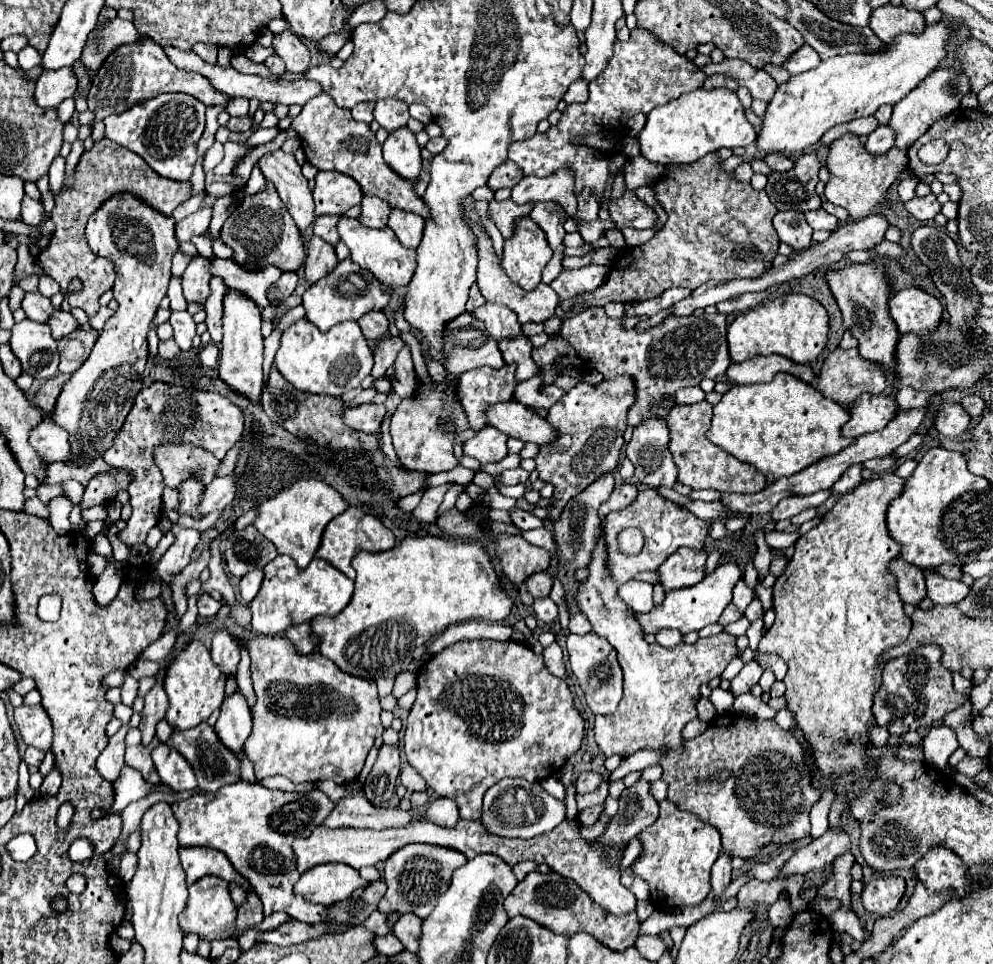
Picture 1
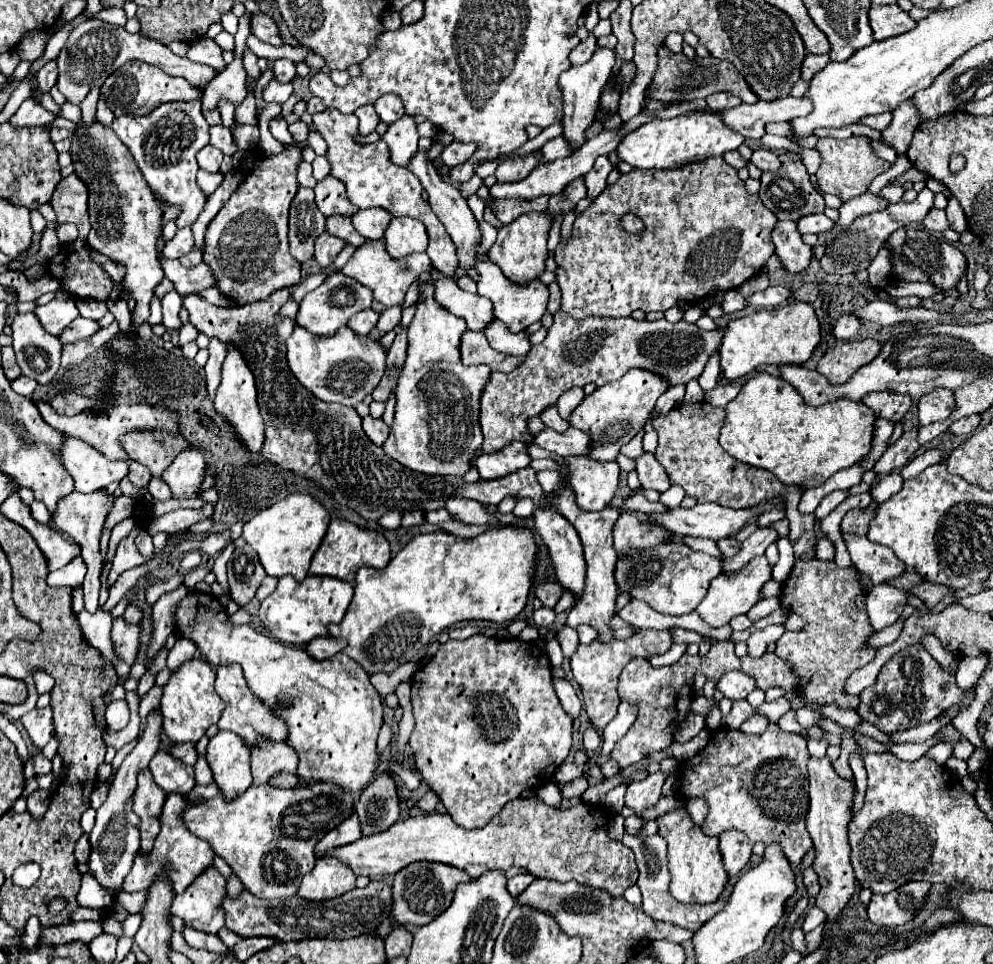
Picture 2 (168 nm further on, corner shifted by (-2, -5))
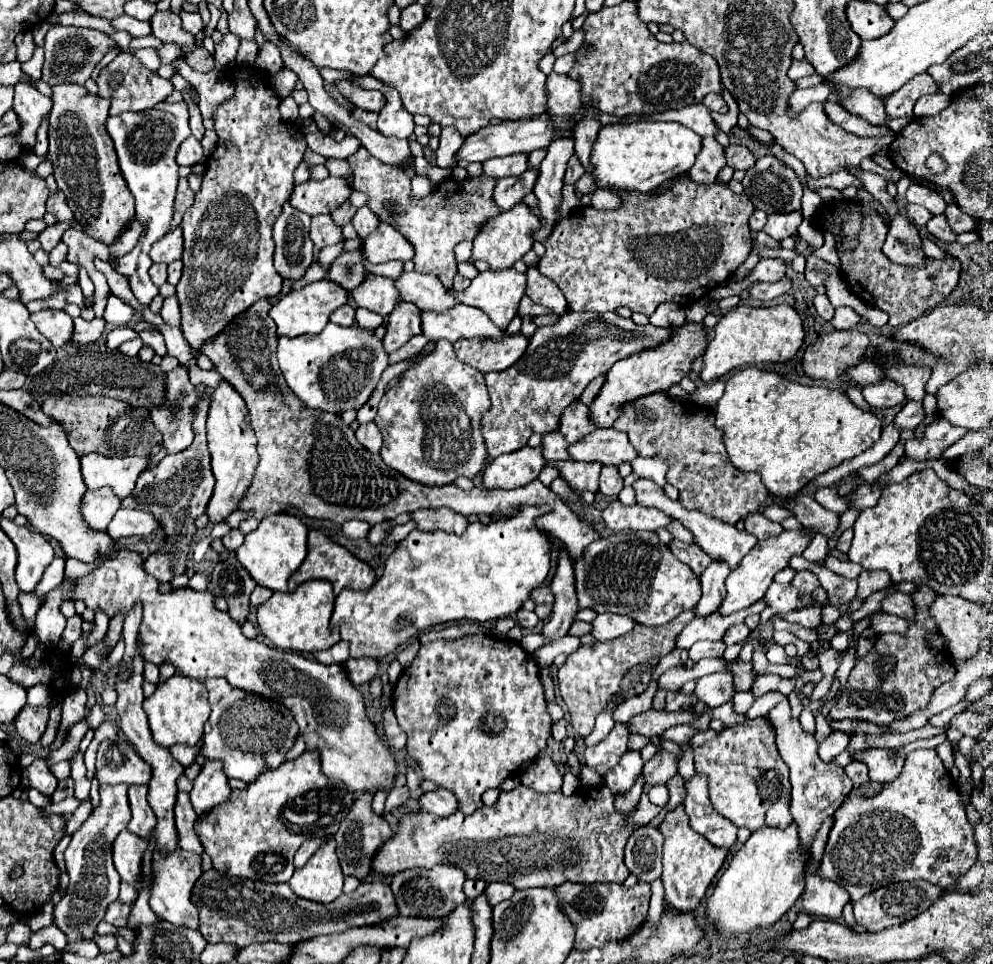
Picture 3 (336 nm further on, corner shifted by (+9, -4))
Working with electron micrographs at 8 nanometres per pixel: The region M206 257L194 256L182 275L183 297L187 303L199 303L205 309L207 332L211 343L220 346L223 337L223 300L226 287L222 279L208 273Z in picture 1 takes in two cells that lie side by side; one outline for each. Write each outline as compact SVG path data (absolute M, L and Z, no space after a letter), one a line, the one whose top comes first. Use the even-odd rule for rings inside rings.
M194 256L185 268L182 275L183 297L187 303L199 303L204 306L211 293L210 282L212 276L208 273L208 261L206 257Z
M212 277L210 282L211 293L209 298L202 307L205 309L207 318L205 323L207 324L207 332L210 336L211 343L220 346L223 337L222 331L222 317L223 317L223 300L226 292L226 287L222 283L222 279L218 277Z

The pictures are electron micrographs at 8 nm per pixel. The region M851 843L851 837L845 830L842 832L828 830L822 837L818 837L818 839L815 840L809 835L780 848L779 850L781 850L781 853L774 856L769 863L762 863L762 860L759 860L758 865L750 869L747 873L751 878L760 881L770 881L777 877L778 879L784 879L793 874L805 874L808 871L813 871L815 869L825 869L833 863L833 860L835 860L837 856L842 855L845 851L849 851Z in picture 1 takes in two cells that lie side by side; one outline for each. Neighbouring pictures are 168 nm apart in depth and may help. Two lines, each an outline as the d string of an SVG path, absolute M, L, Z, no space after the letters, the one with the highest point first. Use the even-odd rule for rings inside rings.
M828 830L822 837L813 840L810 845L799 848L786 861L778 874L778 879L784 879L793 874L805 874L815 869L825 869L837 856L849 851L851 843L851 837L845 830L842 832Z
M811 835L800 840L797 839L793 843L780 848L781 853L774 856L769 863L762 863L762 860L759 860L758 865L750 869L747 873L751 878L760 881L770 881L773 878L777 878L782 867L786 864L786 861L788 861L799 848L802 849L802 847L810 845L811 842L813 842Z

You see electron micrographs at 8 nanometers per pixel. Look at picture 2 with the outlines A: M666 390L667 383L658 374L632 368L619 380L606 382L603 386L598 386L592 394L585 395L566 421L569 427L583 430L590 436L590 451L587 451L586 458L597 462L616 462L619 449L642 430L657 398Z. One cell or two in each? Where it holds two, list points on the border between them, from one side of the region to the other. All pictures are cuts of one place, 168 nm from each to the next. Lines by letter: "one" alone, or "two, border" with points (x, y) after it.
A: one

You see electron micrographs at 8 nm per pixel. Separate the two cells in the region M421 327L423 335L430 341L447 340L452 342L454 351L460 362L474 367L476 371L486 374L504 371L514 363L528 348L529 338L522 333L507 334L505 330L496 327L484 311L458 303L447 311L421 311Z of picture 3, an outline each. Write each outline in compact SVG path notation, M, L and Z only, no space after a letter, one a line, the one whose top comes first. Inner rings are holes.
M458 303L455 307L449 308L447 311L421 311L420 316L423 335L433 342L447 340L454 344L455 341L459 341L460 339L500 339L507 336L507 332L496 327L488 315L484 314L484 311L476 309L476 307L464 305L464 303Z
M516 333L500 339L460 339L455 341L453 347L460 362L486 374L512 367L526 351L528 344L526 335Z

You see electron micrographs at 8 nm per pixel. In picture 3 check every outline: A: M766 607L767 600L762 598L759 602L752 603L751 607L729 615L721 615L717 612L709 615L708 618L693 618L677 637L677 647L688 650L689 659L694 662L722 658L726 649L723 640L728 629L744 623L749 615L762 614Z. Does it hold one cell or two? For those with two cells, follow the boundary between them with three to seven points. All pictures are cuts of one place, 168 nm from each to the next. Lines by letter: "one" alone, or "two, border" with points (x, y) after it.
A: two, border (722, 640), (703, 638), (698, 640), (688, 650)

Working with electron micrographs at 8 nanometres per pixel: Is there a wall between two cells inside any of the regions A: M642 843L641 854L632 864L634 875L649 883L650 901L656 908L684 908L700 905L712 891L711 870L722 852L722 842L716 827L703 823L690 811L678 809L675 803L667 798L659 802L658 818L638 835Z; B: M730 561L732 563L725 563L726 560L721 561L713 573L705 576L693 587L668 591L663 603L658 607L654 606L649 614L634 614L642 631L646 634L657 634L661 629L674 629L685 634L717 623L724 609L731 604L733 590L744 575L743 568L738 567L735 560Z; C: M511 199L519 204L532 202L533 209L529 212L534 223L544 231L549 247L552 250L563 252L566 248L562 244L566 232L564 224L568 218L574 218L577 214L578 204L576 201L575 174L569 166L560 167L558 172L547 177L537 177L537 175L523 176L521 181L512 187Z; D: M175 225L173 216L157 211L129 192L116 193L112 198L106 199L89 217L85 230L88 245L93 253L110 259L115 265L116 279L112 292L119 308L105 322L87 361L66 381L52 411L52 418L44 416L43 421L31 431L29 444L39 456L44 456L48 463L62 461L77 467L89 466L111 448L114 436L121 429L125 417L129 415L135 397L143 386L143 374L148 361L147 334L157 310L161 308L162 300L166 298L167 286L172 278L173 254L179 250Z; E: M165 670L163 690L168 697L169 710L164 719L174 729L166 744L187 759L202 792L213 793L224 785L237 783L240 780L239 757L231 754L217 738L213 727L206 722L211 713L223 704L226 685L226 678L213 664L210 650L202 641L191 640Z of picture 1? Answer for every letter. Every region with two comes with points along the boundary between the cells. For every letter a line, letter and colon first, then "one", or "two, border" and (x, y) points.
A: one
B: one
C: two, border (534, 204), (538, 201), (556, 202), (568, 217)
D: two, border (52, 418), (68, 433), (71, 452), (74, 455), (87, 456), (92, 461)
E: two, border (205, 722), (200, 722), (188, 729), (181, 730), (176, 728), (174, 730)

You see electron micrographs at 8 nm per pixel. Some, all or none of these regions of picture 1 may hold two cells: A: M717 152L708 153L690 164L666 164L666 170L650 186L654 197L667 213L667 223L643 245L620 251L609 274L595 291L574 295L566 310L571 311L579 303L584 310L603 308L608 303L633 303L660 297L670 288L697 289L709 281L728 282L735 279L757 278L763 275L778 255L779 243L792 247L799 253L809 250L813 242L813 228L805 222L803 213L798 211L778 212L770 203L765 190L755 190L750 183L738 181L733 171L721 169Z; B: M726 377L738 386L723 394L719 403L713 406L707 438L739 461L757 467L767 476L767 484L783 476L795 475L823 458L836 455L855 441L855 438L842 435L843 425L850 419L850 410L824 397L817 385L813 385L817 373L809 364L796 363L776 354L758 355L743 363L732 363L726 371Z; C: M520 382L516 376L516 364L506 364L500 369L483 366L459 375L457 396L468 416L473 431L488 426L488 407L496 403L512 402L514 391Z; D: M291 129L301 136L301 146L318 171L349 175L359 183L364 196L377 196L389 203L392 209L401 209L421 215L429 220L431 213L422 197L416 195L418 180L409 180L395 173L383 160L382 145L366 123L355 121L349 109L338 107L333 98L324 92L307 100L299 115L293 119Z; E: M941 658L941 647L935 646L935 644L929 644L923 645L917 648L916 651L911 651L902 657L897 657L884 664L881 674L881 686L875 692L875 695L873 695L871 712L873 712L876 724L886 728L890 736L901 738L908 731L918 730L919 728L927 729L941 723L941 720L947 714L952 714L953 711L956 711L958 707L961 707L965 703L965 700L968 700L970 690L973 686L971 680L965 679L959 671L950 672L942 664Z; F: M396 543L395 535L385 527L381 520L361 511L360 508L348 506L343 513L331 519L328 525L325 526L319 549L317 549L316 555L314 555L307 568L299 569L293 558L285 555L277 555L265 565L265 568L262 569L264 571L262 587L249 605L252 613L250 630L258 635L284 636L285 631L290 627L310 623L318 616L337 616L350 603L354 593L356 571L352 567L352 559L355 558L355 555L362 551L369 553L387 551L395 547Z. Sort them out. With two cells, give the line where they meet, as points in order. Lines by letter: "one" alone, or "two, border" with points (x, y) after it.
A: two, border (777, 211), (771, 221), (777, 238), (780, 241)
B: two, border (812, 384), (802, 381), (793, 374), (780, 371), (767, 381), (738, 385)
C: one
D: one
E: two, border (951, 672), (952, 684), (967, 696)
F: two, border (314, 558), (321, 558), (332, 564), (340, 572), (353, 580)

